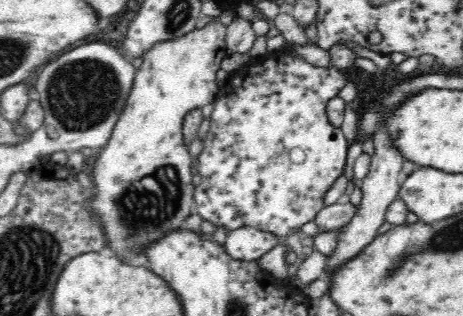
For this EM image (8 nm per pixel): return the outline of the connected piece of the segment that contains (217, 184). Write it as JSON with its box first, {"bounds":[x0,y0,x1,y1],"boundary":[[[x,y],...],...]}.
{"bounds":[194,48,348,237],"boundary":[[[292,48],[269,52],[231,75],[213,104],[210,128],[202,141],[198,170],[201,182],[194,187],[199,216],[228,231],[251,227],[284,237],[315,220],[324,208],[323,197],[344,171],[348,147],[345,135],[329,122],[327,103],[346,85],[337,68],[315,67]]]}

